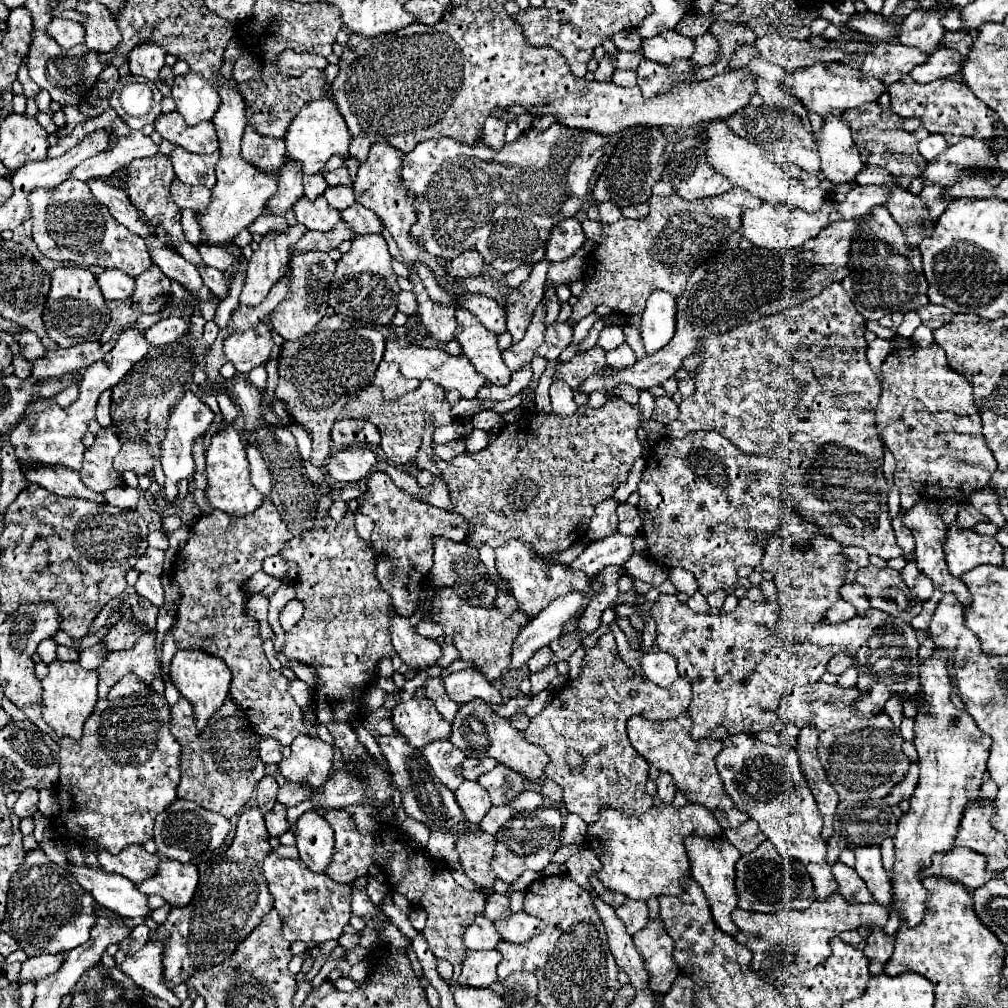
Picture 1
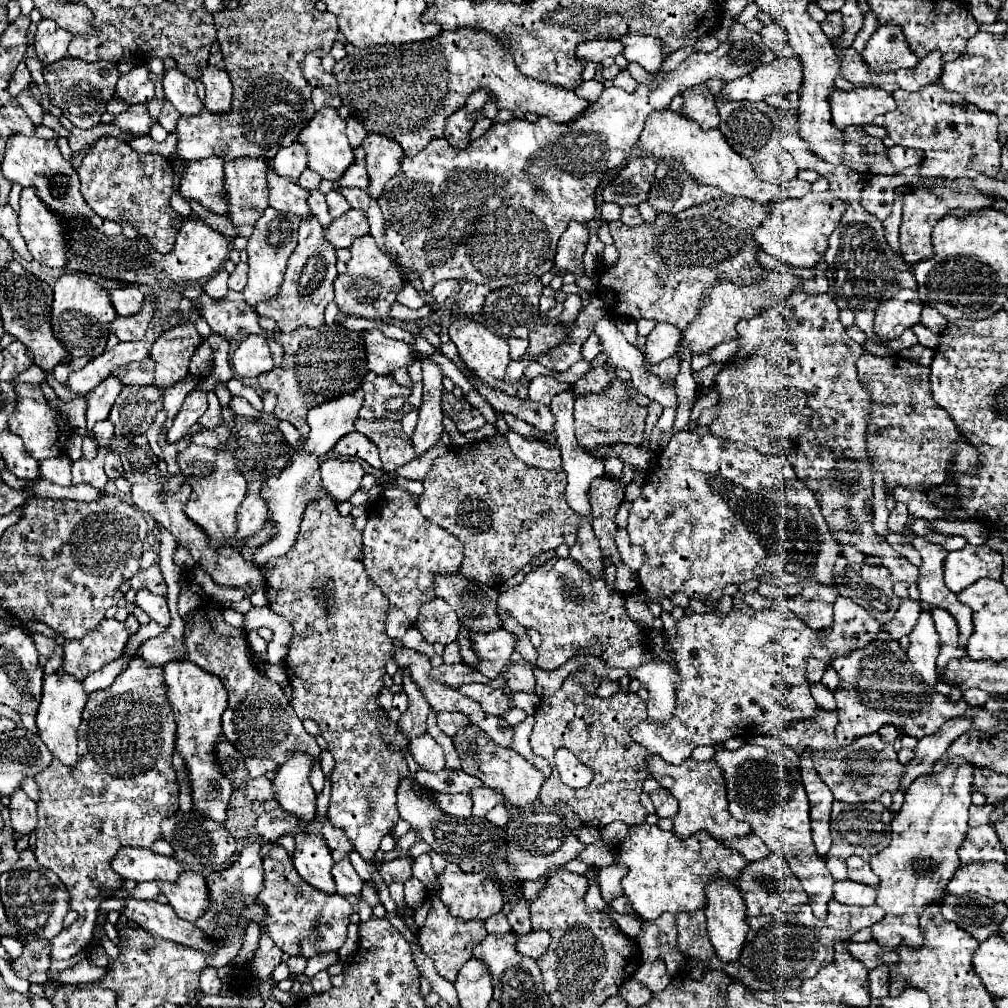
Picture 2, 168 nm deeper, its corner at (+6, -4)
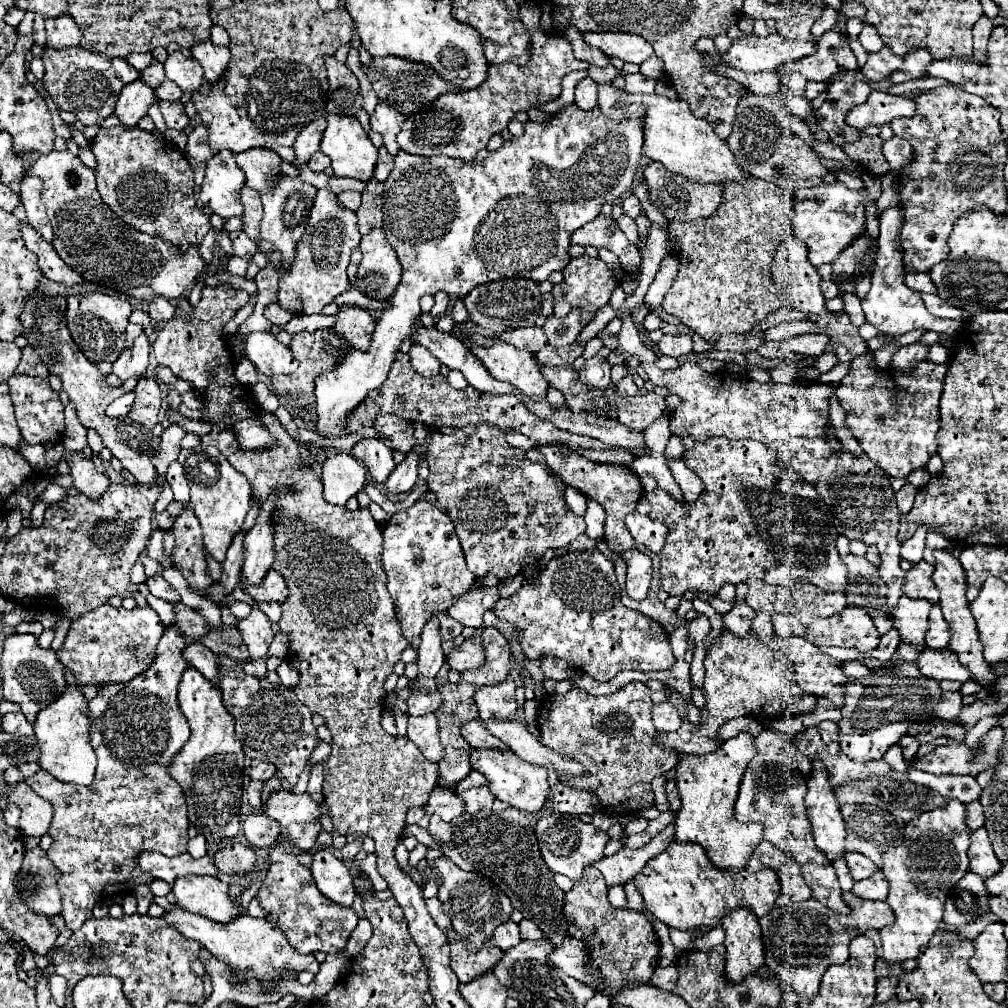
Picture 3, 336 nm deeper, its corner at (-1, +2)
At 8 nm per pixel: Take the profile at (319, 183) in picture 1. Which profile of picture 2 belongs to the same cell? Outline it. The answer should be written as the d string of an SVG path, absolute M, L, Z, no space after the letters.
M303 170L301 178L299 178L299 186L303 186L305 190L317 190L319 188L319 182L321 182L321 176L313 170Z

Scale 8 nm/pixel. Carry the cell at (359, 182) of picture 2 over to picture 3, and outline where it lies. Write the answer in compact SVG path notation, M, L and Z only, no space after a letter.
M380 146L380 150L378 150L378 160L376 160L376 168L374 168L374 176L372 176L372 178L384 182L384 180L388 178L388 174L392 172L392 168L394 168L394 158L386 152L384 146Z

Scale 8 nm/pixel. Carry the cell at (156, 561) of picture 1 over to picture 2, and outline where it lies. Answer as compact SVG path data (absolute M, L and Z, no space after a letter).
M151 566L147 570L139 570L133 578L131 578L131 588L133 590L141 590L141 588L149 588L151 594L167 594L167 584L163 580L163 574L159 570L159 566Z

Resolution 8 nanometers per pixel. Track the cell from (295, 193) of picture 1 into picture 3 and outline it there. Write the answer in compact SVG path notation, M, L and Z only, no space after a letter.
M318 118L310 122L296 138L294 142L294 162L292 166L302 166L306 164L314 152L320 148L320 136L324 132L324 118Z

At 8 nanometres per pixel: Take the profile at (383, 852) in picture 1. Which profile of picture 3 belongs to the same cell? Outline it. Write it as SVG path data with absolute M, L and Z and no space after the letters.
M454 928L446 932L450 944L450 964L460 982L476 978L484 970L492 970L496 960L500 960L502 950L494 944L492 938L484 942L484 952L468 952L468 940L462 938Z

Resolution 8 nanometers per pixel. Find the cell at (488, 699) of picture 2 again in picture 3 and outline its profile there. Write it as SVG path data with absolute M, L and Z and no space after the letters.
M504 680L502 684L496 686L480 686L474 694L478 712L482 720L490 718L512 718L518 702L514 698L514 680Z

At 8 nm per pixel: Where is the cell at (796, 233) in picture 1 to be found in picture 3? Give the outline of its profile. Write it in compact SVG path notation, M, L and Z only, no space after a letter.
M864 176L866 194L856 194L848 190L842 182L820 184L810 190L796 190L796 218L794 218L794 238L808 248L808 260L814 266L834 262L836 256L848 246L848 240L854 240L864 228L864 202L878 200L880 196L880 178Z

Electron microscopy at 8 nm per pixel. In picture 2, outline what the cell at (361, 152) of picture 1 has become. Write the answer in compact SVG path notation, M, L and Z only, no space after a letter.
M353 116L347 118L347 136L349 136L349 142L353 144L353 148L361 146L361 142L363 142L365 136L367 136L365 128L363 128L363 126L357 122L357 118L353 118Z

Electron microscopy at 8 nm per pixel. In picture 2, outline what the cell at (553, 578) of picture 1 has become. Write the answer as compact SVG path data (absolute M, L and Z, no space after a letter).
M551 558L545 566L529 572L521 586L501 592L497 602L499 616L513 616L521 626L533 628L541 634L541 646L537 648L535 666L541 670L557 670L581 648L601 644L601 660L609 668L631 670L645 662L655 660L649 652L649 638L641 626L637 626L625 608L625 598L607 588L605 576L601 582L589 582L583 566L577 566L573 558Z

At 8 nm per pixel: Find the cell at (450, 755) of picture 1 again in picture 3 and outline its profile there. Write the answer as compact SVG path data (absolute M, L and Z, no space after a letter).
M424 714L420 718L408 720L408 738L422 750L422 754L432 760L440 762L444 758L444 748L440 746L438 736L438 722L434 714Z

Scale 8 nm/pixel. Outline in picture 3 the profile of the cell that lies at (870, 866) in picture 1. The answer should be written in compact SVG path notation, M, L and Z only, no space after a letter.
M848 852L846 862L850 866L850 874L854 876L854 880L864 880L878 870L878 866L860 852Z

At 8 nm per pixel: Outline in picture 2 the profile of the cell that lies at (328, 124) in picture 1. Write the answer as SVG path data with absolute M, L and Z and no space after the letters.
M325 106L321 112L317 112L313 116L313 120L305 126L305 130L301 130L297 140L309 152L309 168L317 170L321 174L321 178L327 178L331 182L337 182L345 174L345 170L355 162L353 146L349 144L347 134L345 134L345 120L339 118L335 108Z

